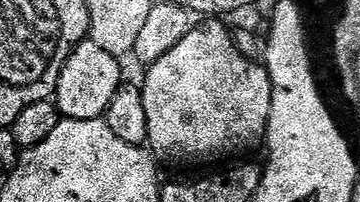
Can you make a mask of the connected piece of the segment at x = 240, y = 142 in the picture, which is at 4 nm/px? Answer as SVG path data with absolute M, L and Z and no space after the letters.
M206 19L203 21L206 22L203 23L202 29L192 27L188 31L188 35L184 35L184 39L180 39L180 43L176 43L176 47L172 47L172 51L168 51L168 55L164 55L164 59L160 59L145 70L146 82L141 82L140 88L144 95L144 111L148 114L148 135L146 140L155 158L163 159L162 157L167 157L170 161L214 161L217 157L234 157L237 153L242 153L245 149L252 148L253 145L261 146L263 144L268 119L272 111L272 82L270 82L270 76L265 64L245 58L234 46L231 30L229 28L226 30L218 22L221 20Z

